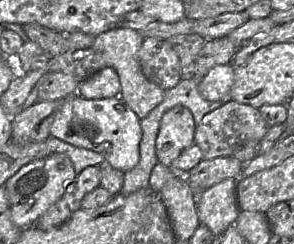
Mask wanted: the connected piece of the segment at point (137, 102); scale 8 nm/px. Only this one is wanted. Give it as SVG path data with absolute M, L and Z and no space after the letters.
M116 27L96 36L91 47L104 57L108 67L116 70L121 83L119 97L136 113L140 120L144 119L163 100L166 92L158 85L150 82L141 70L138 52L143 39L140 31Z

